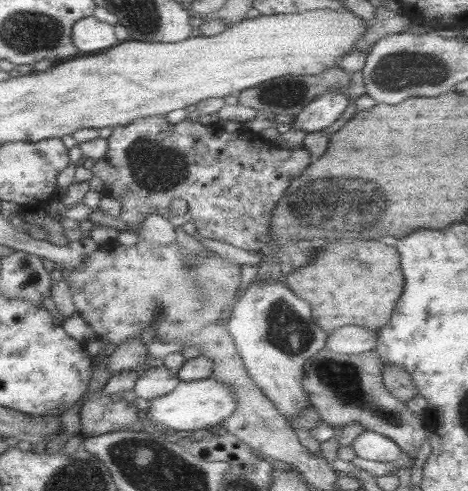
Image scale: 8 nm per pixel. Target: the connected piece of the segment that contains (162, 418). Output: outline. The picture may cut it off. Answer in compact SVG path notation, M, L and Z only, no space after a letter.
M204 377L202 380L179 381L172 392L150 400L150 404L150 409L147 410L150 420L145 421L148 430L159 433L159 428L155 425L159 423L160 426L167 426L176 431L197 431L224 422L236 410L237 398L222 382Z

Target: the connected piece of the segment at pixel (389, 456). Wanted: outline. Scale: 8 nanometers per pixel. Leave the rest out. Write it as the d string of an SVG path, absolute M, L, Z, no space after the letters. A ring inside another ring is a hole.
M362 431L351 447L356 457L374 462L391 463L398 460L401 453L400 447L393 440L372 431Z

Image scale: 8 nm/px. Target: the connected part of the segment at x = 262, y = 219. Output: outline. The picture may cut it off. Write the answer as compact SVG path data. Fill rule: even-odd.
M150 116L146 119L134 120L134 122L130 122L128 125L115 127L110 137L107 138L107 144L108 151L106 152L106 156L96 161L91 171L93 176L102 180L102 184L104 184L103 192L105 195L112 196L112 198L120 202L121 214L119 218L124 221L128 227L132 228L134 225L140 225L149 215L164 216L164 218L170 220L170 223L174 227L182 227L188 222L194 223L198 229L196 235L207 238L208 240L219 240L250 252L258 252L258 250L266 248L271 243L270 221L272 221L273 210L276 208L278 201L282 198L291 180L299 174L302 174L304 170L310 166L312 160L310 152L303 147L294 147L292 149L269 147L262 144L260 138L255 136L252 132L242 130L228 133L224 130L221 123L217 125L202 126L199 122L192 122L192 120L188 119L180 122L180 124L169 124L162 116ZM176 198L186 200L188 203L188 211L186 213L182 215L173 215L173 213L170 212L170 202L176 200Z

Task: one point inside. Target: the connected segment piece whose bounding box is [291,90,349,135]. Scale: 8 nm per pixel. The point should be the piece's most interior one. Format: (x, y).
(315, 116)

